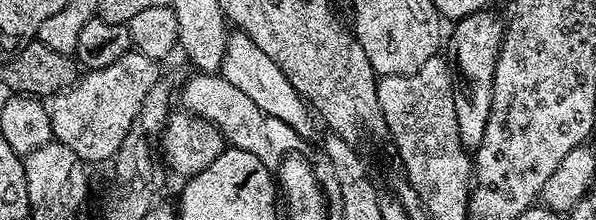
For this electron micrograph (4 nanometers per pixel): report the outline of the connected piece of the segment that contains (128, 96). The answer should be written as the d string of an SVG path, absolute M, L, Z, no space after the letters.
M132 49L117 61L113 61L113 65L105 65L83 73L87 75L80 74L72 87L66 87L63 91L58 91L56 95L50 96L49 110L54 142L69 145L69 149L73 149L73 153L77 153L77 157L81 157L88 165L103 162L106 164L114 159L126 135L130 133L131 126L138 117L149 89L161 81L159 67L160 64L156 60L145 57L139 51Z

